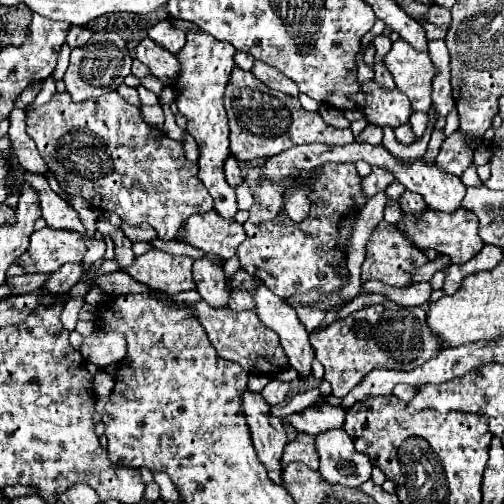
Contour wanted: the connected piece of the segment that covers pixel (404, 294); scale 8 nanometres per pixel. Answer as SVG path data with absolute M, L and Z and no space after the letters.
M366 281L362 285L364 289L370 289L370 291L378 291L378 293L384 293L386 299L392 299L396 303L402 303L402 305L426 305L430 295L432 295L432 287L430 283L420 283L420 285L406 285L406 287L388 287L380 281Z

